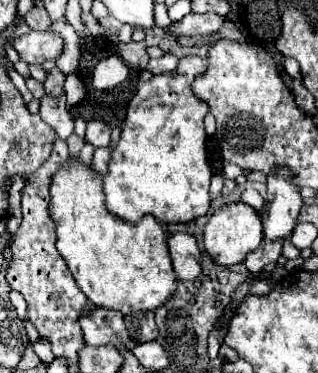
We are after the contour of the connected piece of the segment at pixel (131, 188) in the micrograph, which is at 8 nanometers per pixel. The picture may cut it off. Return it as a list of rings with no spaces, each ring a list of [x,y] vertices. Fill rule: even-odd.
[[[188,55],[178,61],[178,67],[170,73],[154,75],[150,81],[142,83],[136,95],[128,103],[128,115],[122,127],[122,135],[118,145],[112,151],[108,173],[104,175],[104,195],[106,207],[112,215],[138,223],[144,215],[152,215],[162,223],[188,223],[208,213],[210,209],[210,177],[212,171],[206,159],[206,131],[204,131],[204,115],[208,113],[208,105],[200,101],[192,93],[192,81],[202,75],[208,67],[204,57]]]

